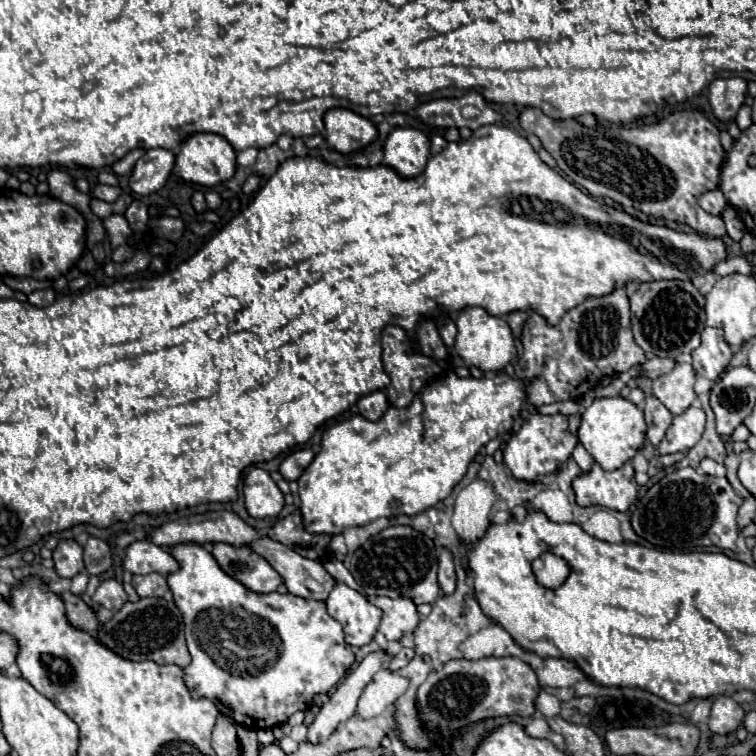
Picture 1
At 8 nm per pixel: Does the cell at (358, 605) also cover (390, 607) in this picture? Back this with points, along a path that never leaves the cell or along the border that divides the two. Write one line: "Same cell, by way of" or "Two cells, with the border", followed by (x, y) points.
Two cells, with the border (365, 595), (365, 597), (372, 604), (374, 604), (374, 606), (380, 608), (380, 610), (383, 612), (378, 631)

